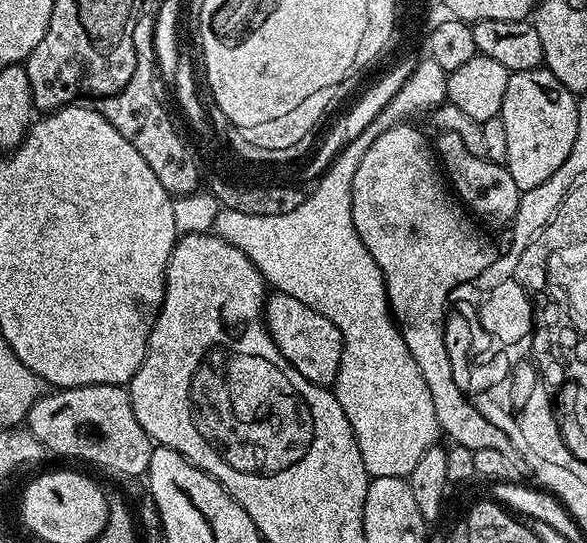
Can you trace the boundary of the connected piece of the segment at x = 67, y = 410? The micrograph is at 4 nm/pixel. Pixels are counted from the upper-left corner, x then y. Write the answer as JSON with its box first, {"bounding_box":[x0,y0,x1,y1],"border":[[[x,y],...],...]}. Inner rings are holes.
{"bounding_box":[27,385,155,476],"border":[[[83,385],[50,392],[50,395],[49,392],[42,394],[35,405],[31,405],[27,420],[27,430],[45,446],[46,452],[82,459],[117,475],[144,476],[148,472],[155,444],[143,425],[139,425],[124,386]]]}

